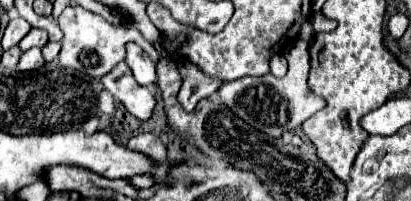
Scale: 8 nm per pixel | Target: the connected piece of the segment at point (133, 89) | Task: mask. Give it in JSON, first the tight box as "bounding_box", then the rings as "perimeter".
{"bounding_box":[104,62,156,120],"perimeter":[[[120,62],[110,74],[104,78],[104,88],[124,104],[124,108],[136,116],[138,120],[150,120],[154,114],[156,98],[148,92],[146,86],[140,86],[126,62]]]}

